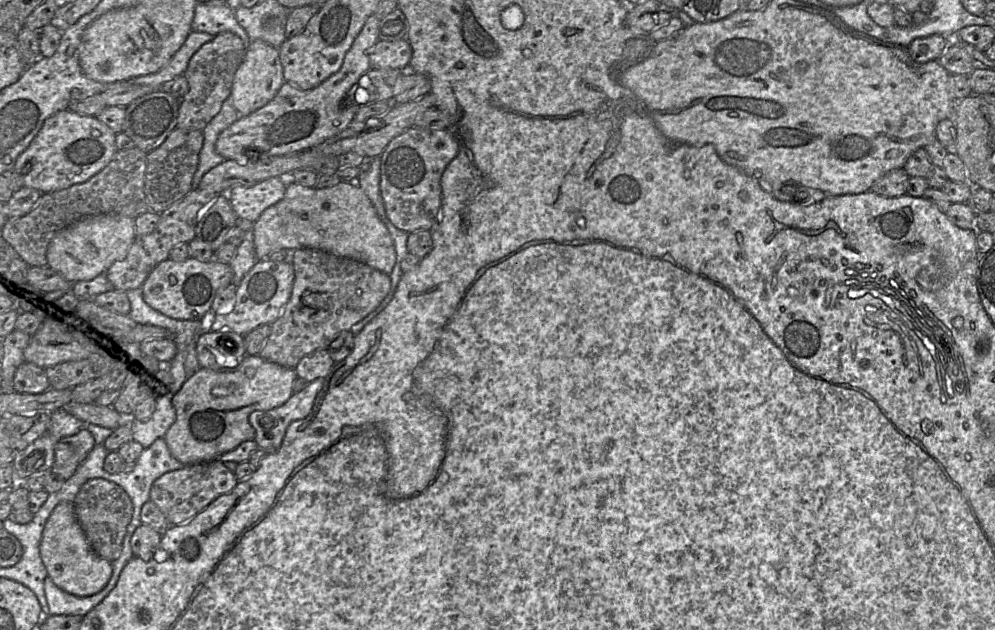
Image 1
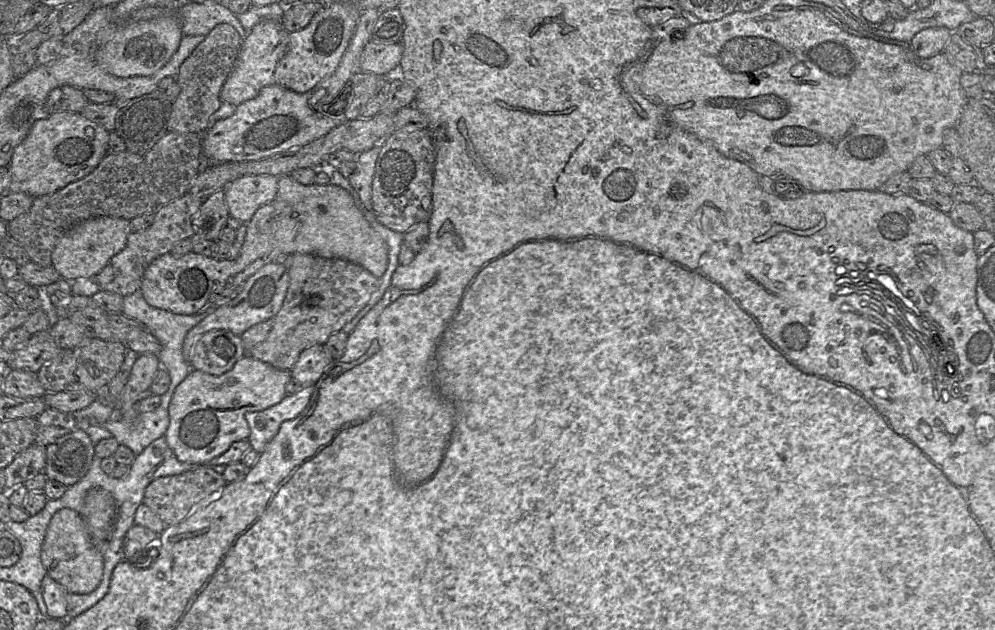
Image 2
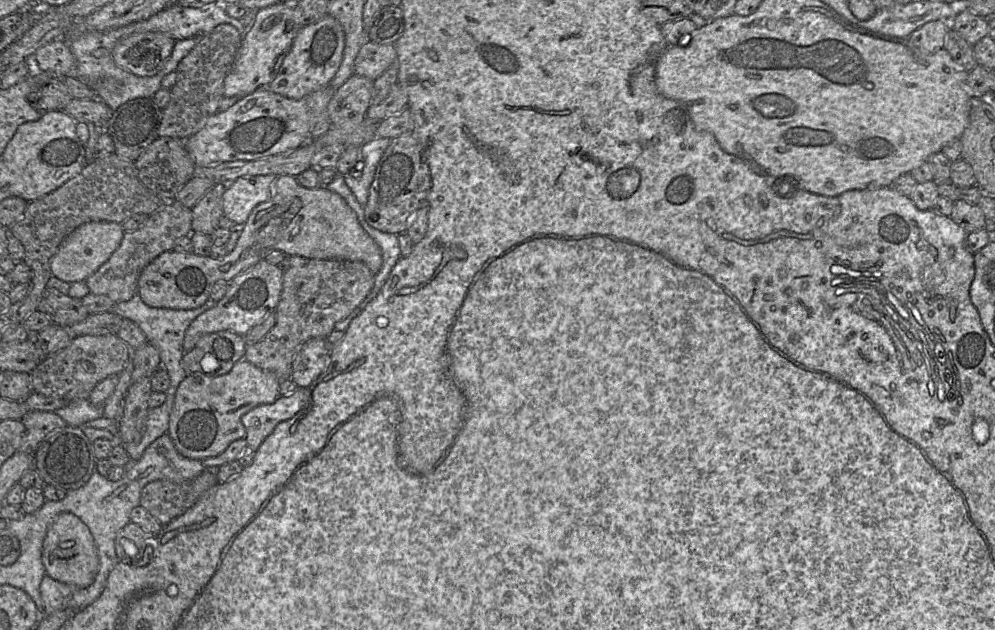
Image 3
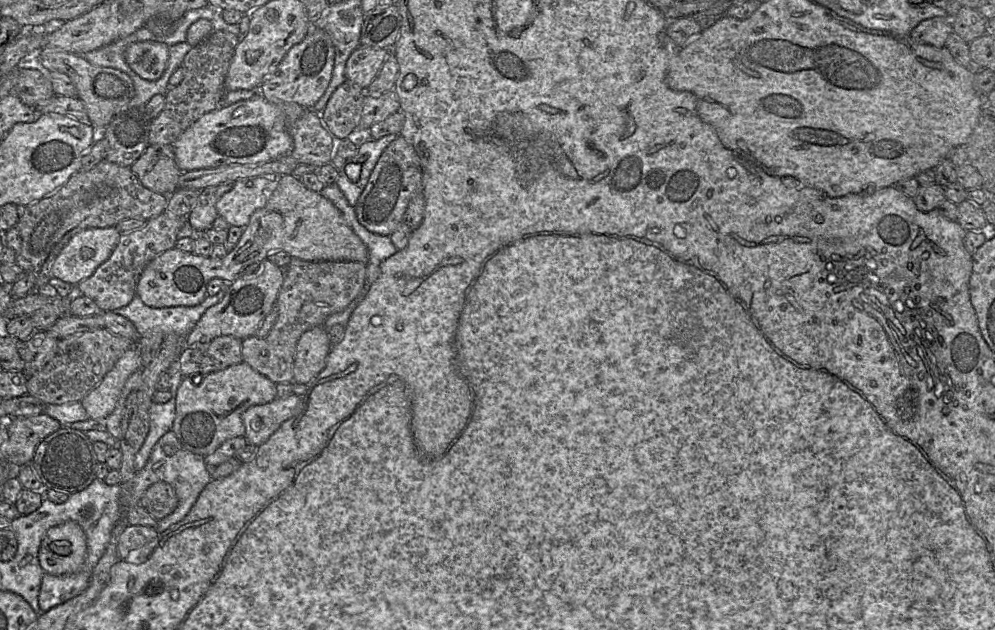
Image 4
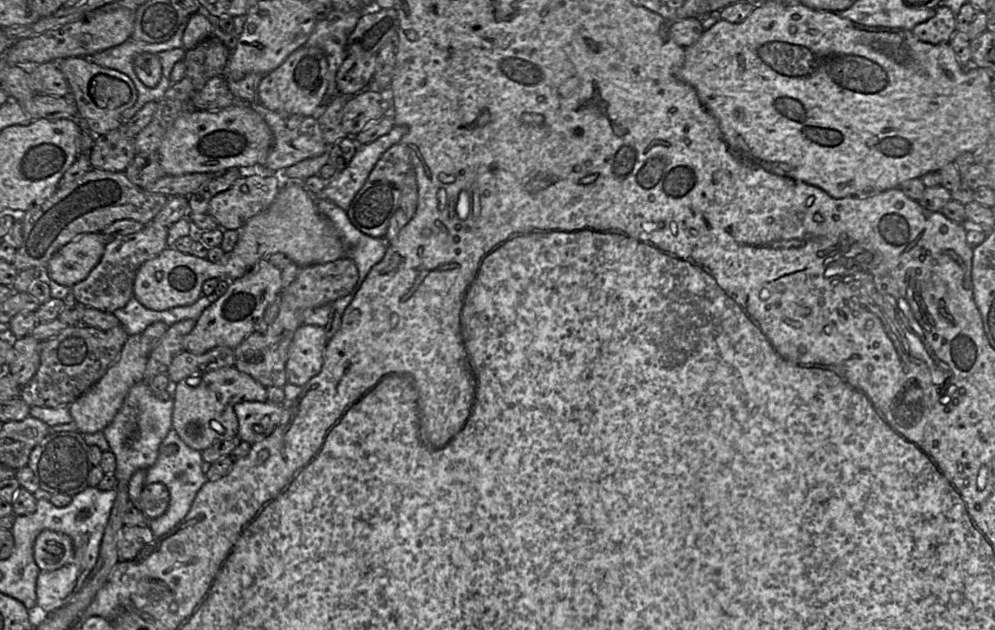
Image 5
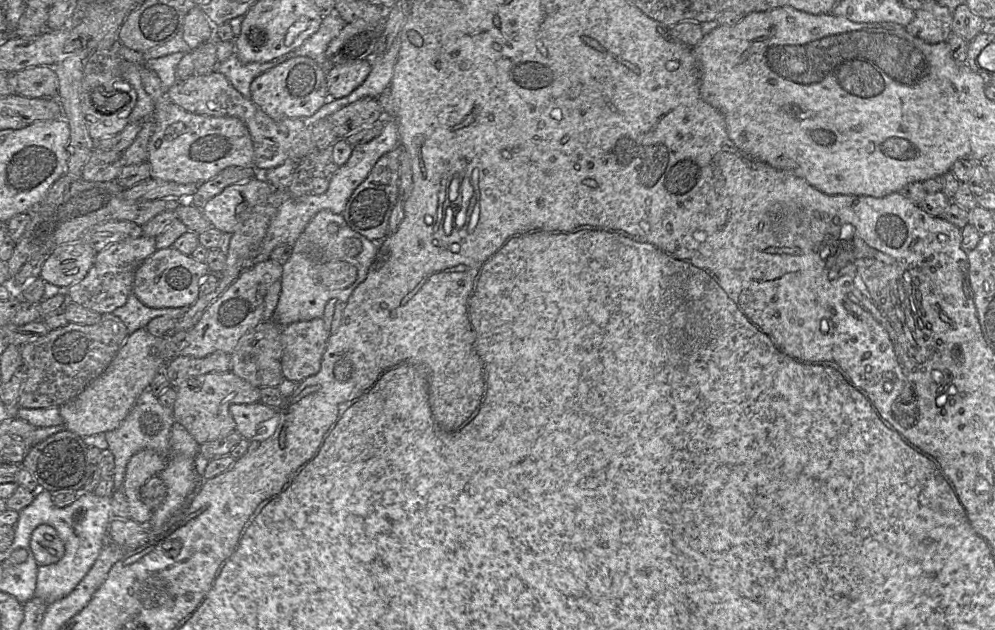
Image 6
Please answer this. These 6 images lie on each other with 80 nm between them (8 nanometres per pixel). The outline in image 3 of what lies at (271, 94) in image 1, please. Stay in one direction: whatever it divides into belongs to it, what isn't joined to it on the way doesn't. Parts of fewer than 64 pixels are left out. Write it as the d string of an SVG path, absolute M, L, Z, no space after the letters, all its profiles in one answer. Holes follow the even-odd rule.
M276 3L258 9L250 28L245 28L234 64L225 78L224 96L244 97L253 93L258 87L267 87L291 49L300 28L301 26L295 21L292 3Z

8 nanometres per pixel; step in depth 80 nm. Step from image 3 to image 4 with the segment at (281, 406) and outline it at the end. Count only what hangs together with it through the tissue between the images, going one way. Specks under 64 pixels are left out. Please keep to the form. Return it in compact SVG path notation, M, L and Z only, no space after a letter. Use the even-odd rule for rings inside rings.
M291 394L286 398L275 398L266 404L250 406L242 414L247 444L258 447L266 442L284 421L295 414L300 400L298 395Z

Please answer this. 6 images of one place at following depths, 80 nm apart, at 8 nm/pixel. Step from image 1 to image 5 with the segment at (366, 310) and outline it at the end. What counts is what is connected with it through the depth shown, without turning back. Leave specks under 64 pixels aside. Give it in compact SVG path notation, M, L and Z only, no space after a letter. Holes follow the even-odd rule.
M347 257L324 264L299 267L294 281L281 292L280 308L275 320L266 329L258 329L249 334L234 349L234 366L265 387L283 387L287 383L285 366L288 349L297 328L305 324L305 311L332 304L349 294L355 287L358 278L357 266Z

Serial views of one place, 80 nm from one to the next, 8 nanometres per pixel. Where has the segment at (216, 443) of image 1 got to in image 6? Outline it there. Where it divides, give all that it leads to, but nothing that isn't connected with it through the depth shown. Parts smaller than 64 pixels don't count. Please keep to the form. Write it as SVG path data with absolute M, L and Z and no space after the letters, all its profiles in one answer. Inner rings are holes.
M230 370L211 372L191 379L200 381L201 388L190 388L188 385L180 385L176 388L177 396L173 413L175 422L181 424L200 445L235 431L236 424L229 412L230 405L260 401L259 388L238 377Z

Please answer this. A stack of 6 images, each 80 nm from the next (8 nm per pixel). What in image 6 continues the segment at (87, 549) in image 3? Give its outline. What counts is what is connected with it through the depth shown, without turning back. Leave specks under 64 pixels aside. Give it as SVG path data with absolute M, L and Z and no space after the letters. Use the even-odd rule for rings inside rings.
M39 525L32 532L30 548L39 566L57 563L65 554L65 546L56 529L50 525Z

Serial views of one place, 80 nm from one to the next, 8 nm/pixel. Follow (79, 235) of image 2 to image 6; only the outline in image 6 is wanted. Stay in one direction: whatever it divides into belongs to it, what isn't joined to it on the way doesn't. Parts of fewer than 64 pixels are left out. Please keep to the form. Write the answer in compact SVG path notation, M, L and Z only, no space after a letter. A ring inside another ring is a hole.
M84 242L61 245L48 256L39 278L45 283L69 288L87 275L96 254L97 252Z

